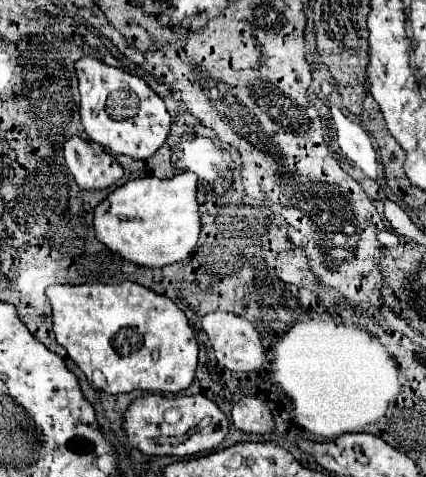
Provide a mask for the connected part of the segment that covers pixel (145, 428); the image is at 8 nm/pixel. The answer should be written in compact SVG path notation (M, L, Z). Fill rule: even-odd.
M150 394L146 398L138 398L124 414L124 426L134 444L144 454L170 454L170 456L186 456L188 452L204 452L210 448L218 448L224 440L230 424L222 410L206 396L178 396L166 398L158 394ZM168 408L176 408L180 412L180 420L170 424L164 420L164 412Z

